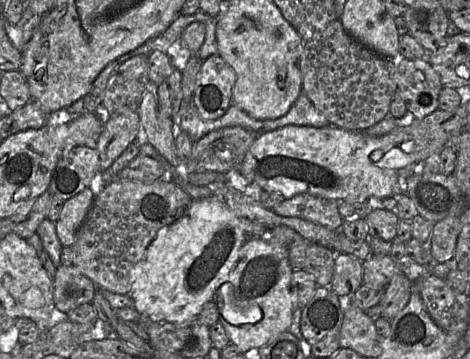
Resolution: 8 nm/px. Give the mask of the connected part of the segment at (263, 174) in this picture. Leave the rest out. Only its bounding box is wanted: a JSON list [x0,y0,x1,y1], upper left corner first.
[239,125,413,203]

